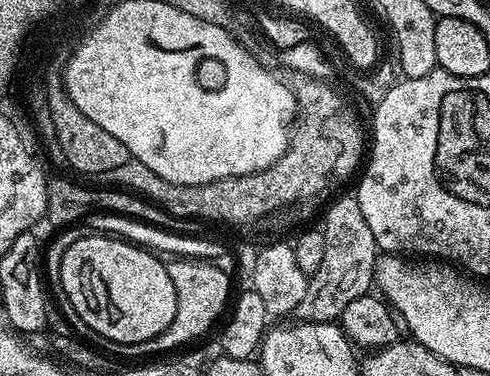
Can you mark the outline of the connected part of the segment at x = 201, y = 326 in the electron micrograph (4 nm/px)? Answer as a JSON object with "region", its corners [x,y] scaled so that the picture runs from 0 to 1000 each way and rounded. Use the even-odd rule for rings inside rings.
{"region":[[[347,686],[337,699],[341,737],[349,737],[349,758],[357,758],[357,854],[324,886],[324,896],[308,896],[308,907],[284,907],[282,912],[222,912],[218,923],[224,947],[247,944],[263,955],[269,944],[304,944],[296,949],[320,949],[327,934],[353,934],[376,912],[394,912],[410,902],[435,870],[443,846],[449,851],[461,835],[471,806],[467,785],[467,750],[471,734],[439,715],[439,705],[424,689],[412,686]]]}

